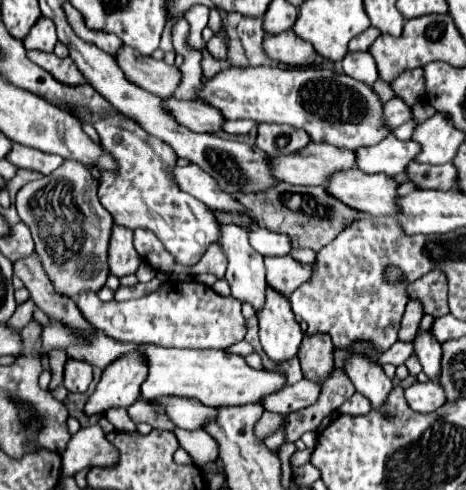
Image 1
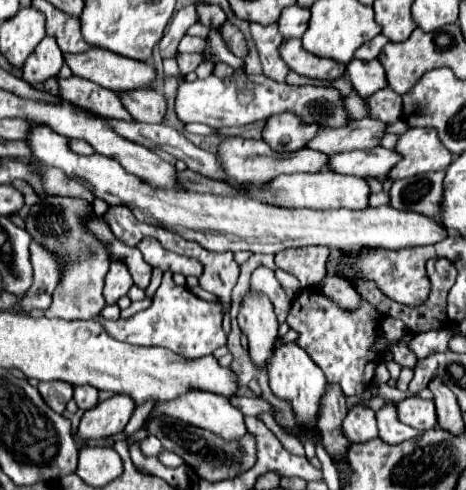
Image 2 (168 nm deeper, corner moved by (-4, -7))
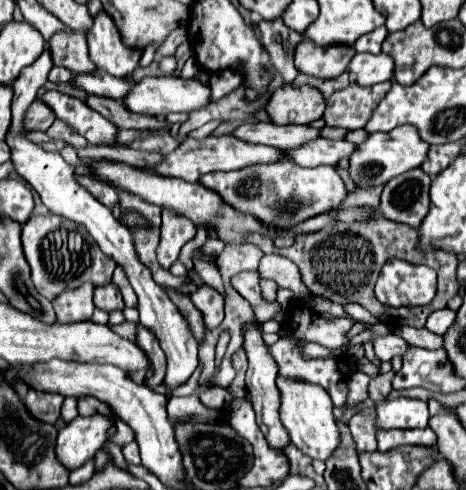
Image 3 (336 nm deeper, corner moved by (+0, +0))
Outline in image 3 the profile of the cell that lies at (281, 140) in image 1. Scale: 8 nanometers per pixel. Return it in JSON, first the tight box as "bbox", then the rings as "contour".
{"bbox":[265,84,327,124],"contour":[[[283,84],[265,104],[273,124],[309,124],[323,116],[327,102],[313,86]]]}

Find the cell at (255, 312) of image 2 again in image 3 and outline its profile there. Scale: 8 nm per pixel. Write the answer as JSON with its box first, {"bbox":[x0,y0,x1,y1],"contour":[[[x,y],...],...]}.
{"bbox":[245,326,289,452],"contour":[[[247,326],[245,328],[245,350],[247,350],[247,358],[249,358],[249,368],[247,368],[247,376],[245,376],[245,388],[251,396],[251,404],[253,410],[257,414],[257,424],[261,428],[261,432],[265,434],[267,444],[273,450],[283,452],[287,448],[289,440],[289,432],[285,430],[285,426],[279,420],[279,406],[281,406],[281,394],[277,390],[275,378],[277,378],[277,366],[271,360],[271,354],[267,352],[267,346],[261,338],[261,328],[259,326]]]}

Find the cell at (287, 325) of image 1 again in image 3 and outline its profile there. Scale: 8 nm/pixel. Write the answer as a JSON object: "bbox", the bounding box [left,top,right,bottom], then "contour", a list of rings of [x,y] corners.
{"bbox":[277,378,341,460],"contour":[[[277,378],[277,388],[281,392],[281,422],[289,430],[291,442],[311,460],[327,460],[337,450],[341,438],[339,428],[333,418],[333,404],[329,394],[323,388],[305,384],[299,380],[281,380]]]}

